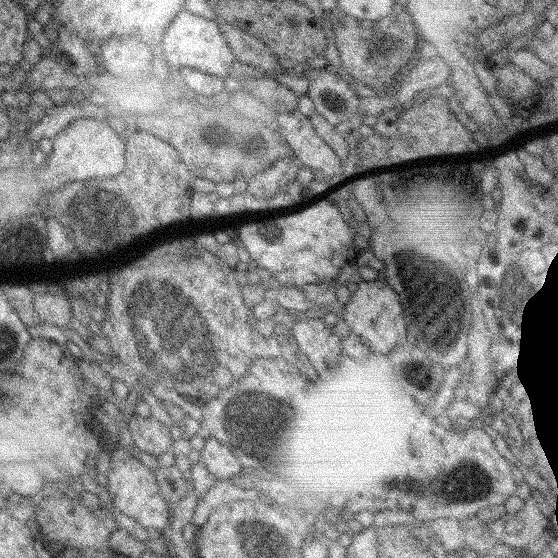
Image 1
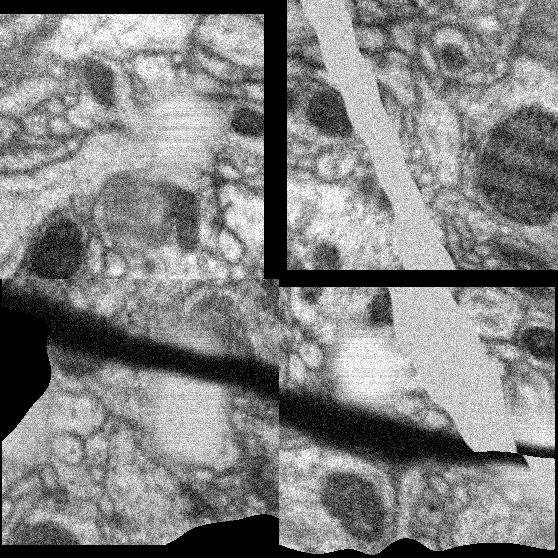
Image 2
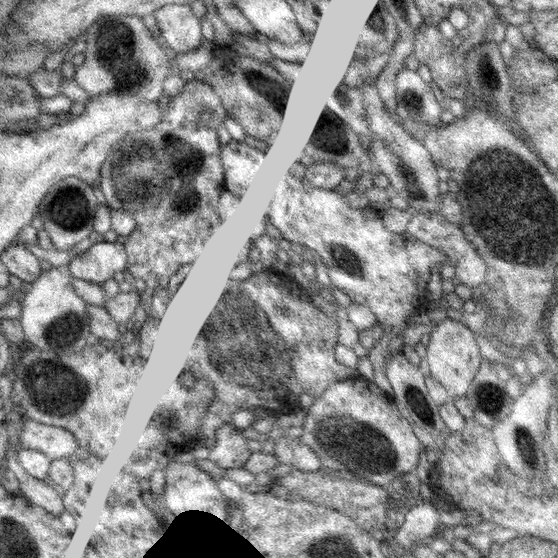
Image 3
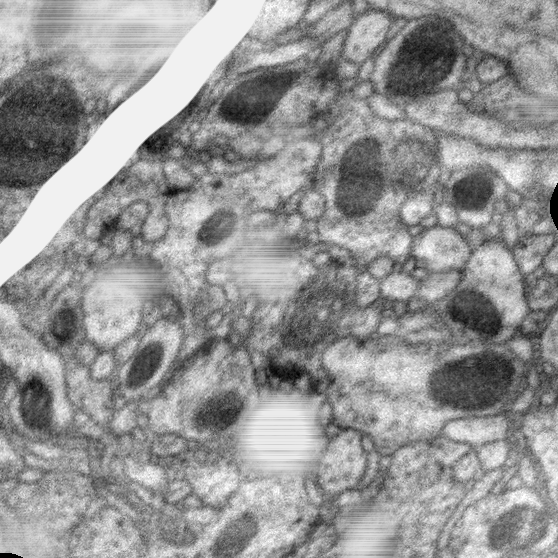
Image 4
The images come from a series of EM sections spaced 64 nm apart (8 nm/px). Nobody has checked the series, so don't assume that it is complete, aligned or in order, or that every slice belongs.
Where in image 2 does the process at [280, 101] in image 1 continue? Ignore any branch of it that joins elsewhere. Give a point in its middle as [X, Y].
[362, 38]

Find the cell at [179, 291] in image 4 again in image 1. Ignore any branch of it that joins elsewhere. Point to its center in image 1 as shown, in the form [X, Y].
[298, 235]

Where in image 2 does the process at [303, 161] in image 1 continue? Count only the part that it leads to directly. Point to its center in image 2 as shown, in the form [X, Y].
[396, 71]

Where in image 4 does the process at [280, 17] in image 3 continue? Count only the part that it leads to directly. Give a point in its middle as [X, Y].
[283, 7]

